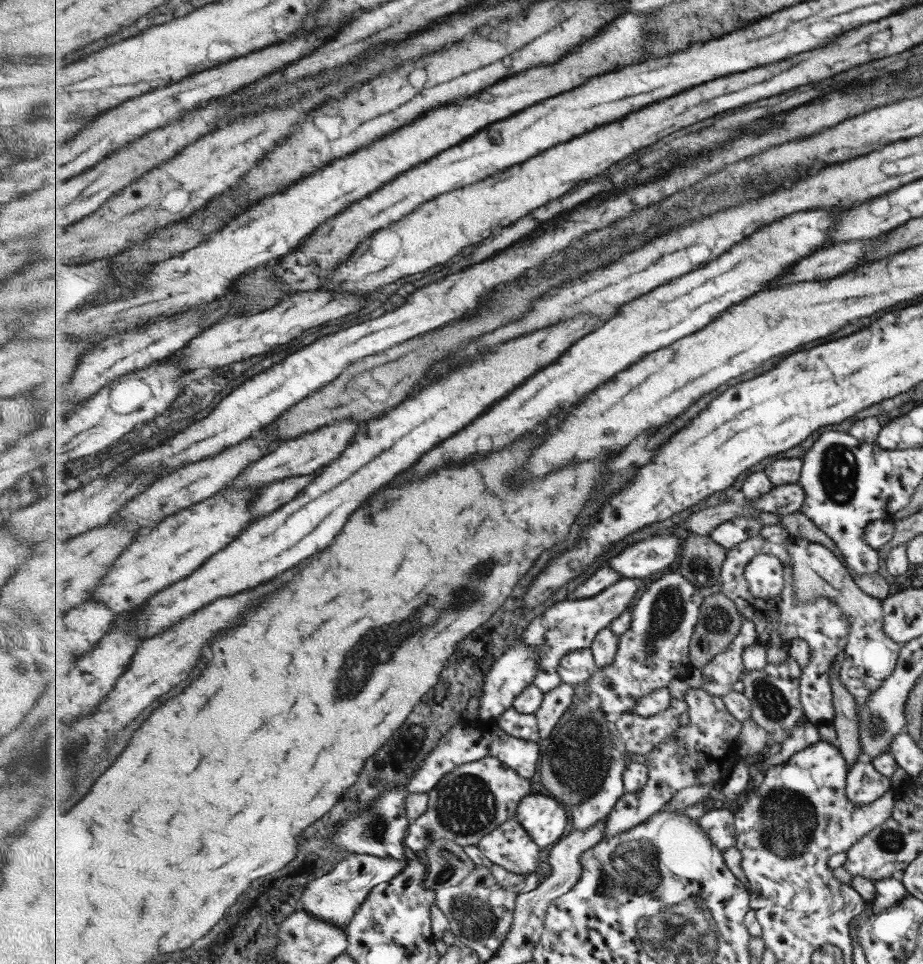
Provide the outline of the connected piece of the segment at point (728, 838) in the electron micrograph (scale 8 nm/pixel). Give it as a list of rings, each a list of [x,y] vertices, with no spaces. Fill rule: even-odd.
[[[718,806],[707,811],[698,823],[709,835],[709,838],[725,852],[725,849],[736,848],[737,830],[735,826],[735,815],[729,809],[721,809]]]

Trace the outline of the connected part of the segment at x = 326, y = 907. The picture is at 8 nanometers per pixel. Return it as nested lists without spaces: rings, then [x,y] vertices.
[[[351,852],[331,872],[306,884],[297,907],[309,910],[309,914],[315,914],[323,922],[346,929],[356,916],[357,910],[368,900],[372,889],[381,883],[393,880],[401,870],[405,869],[407,863],[409,863],[407,857],[397,860],[397,858],[379,858],[377,855]]]

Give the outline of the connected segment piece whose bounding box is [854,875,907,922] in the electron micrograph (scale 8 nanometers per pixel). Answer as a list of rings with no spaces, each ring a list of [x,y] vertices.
[[[898,875],[889,876],[889,878],[883,878],[883,880],[874,882],[874,890],[876,892],[875,897],[870,900],[869,910],[865,914],[856,915],[855,922],[859,920],[865,920],[867,916],[871,914],[877,914],[877,912],[883,912],[889,906],[903,900],[903,897],[907,894],[903,884],[901,884]]]

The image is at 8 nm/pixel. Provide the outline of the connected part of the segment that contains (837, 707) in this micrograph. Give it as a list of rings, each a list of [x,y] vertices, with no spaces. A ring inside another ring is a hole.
[[[831,678],[828,682],[834,710],[834,717],[830,723],[836,732],[835,744],[844,755],[847,766],[853,767],[855,762],[863,759],[857,731],[857,706],[854,697],[843,688],[839,678]]]

